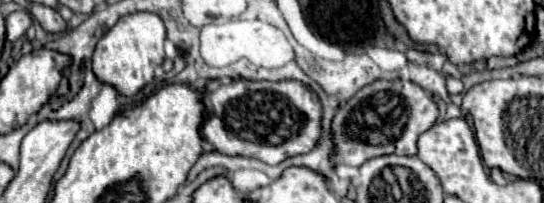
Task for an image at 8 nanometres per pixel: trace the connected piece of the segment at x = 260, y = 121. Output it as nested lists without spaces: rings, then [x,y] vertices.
[[[232,81],[208,91],[208,115],[200,127],[200,135],[206,143],[224,155],[244,155],[260,159],[268,165],[278,165],[284,159],[300,153],[308,153],[320,137],[322,107],[316,93],[300,81]]]

